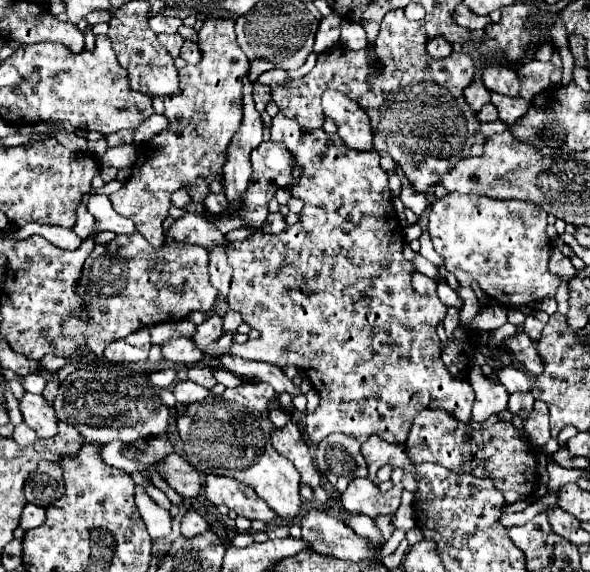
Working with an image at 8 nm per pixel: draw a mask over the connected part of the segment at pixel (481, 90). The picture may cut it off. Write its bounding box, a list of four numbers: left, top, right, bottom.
[465,78,489,112]

